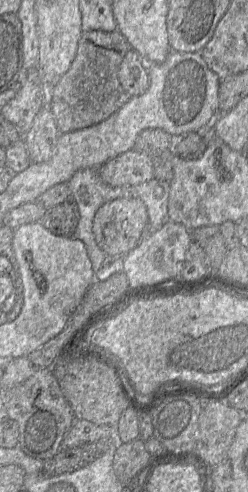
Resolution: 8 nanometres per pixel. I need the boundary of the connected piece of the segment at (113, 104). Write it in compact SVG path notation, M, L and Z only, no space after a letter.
M118 30L82 33L71 67L48 88L48 104L61 134L85 129L106 120L131 98L119 81L119 67L130 49L127 39Z

